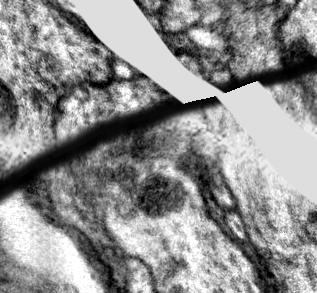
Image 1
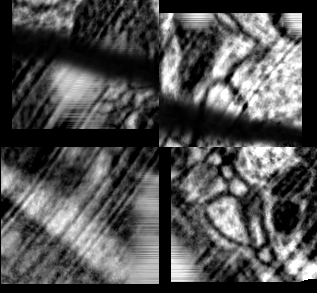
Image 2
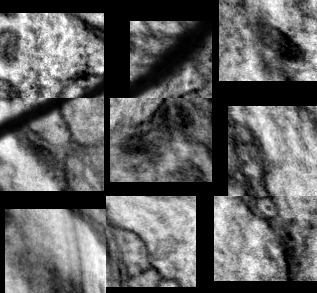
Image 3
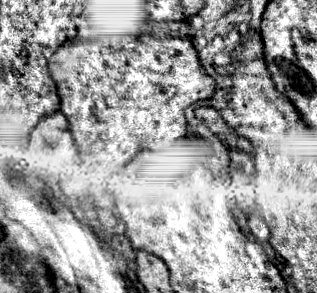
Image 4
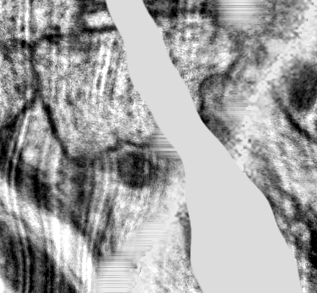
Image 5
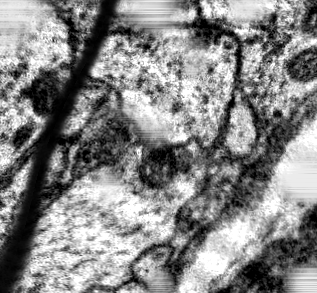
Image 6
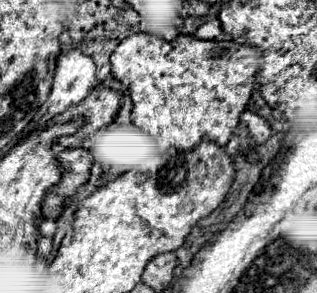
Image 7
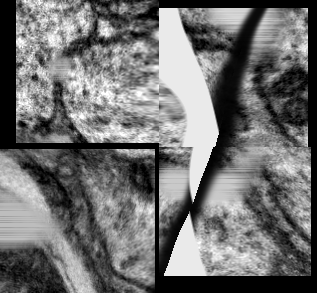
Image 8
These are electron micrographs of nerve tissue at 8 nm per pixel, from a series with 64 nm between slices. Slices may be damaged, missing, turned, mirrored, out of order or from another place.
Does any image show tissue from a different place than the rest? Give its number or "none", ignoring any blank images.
2

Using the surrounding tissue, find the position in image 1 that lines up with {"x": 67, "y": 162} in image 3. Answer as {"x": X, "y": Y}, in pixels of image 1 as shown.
{"x": 50, "y": 186}

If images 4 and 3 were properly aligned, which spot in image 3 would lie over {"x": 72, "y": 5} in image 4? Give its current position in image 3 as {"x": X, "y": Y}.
{"x": 84, "y": 46}

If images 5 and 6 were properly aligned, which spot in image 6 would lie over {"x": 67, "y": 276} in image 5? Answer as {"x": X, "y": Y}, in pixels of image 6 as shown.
{"x": 231, "y": 278}

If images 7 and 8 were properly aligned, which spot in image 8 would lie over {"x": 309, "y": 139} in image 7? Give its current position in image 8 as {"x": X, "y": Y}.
{"x": 0, "y": 155}

